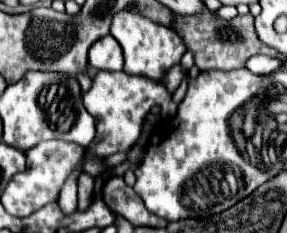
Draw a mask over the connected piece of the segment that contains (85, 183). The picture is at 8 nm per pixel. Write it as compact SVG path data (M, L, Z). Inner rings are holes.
M89 174L79 176L79 210L87 210L93 202L93 178Z

